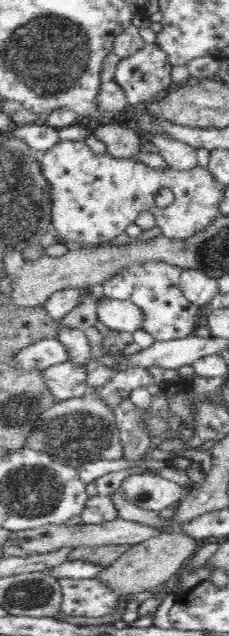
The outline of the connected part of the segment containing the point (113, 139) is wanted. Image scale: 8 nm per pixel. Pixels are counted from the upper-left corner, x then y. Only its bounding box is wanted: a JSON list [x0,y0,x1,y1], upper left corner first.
[94,123,142,158]

